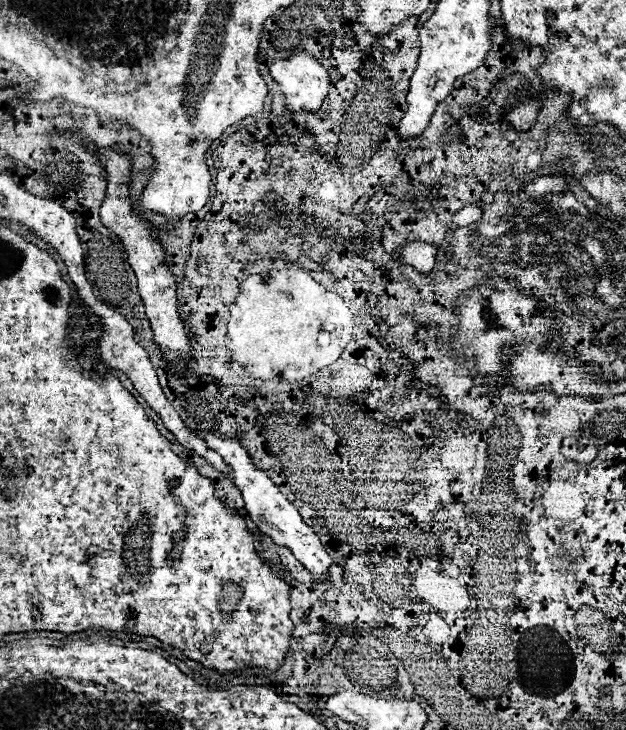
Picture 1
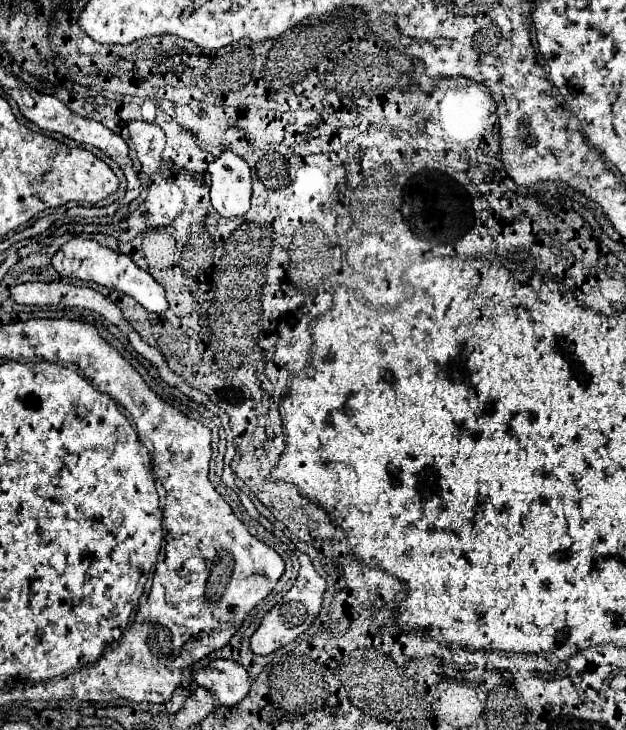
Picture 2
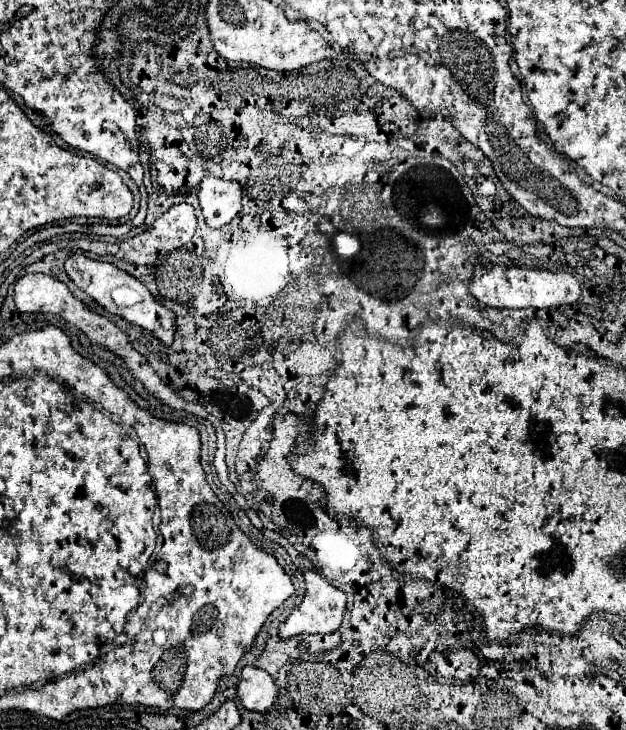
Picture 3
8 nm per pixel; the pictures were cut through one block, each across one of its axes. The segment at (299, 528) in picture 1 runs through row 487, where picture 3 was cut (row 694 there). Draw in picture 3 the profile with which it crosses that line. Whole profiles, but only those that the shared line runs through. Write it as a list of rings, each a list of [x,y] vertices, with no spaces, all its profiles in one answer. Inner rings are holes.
[[[244,666],[240,680],[236,684],[236,694],[244,708],[254,712],[266,712],[274,706],[278,688],[274,678],[266,670]]]

